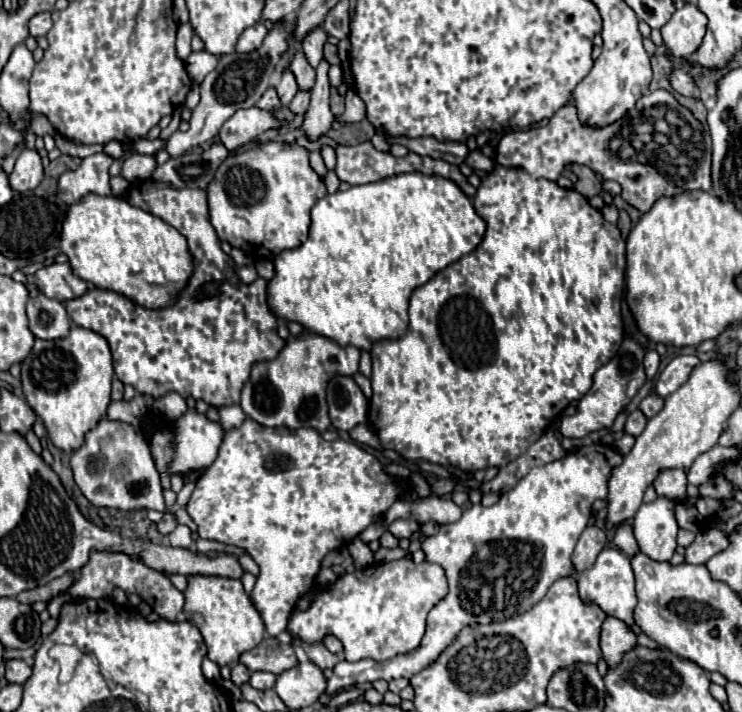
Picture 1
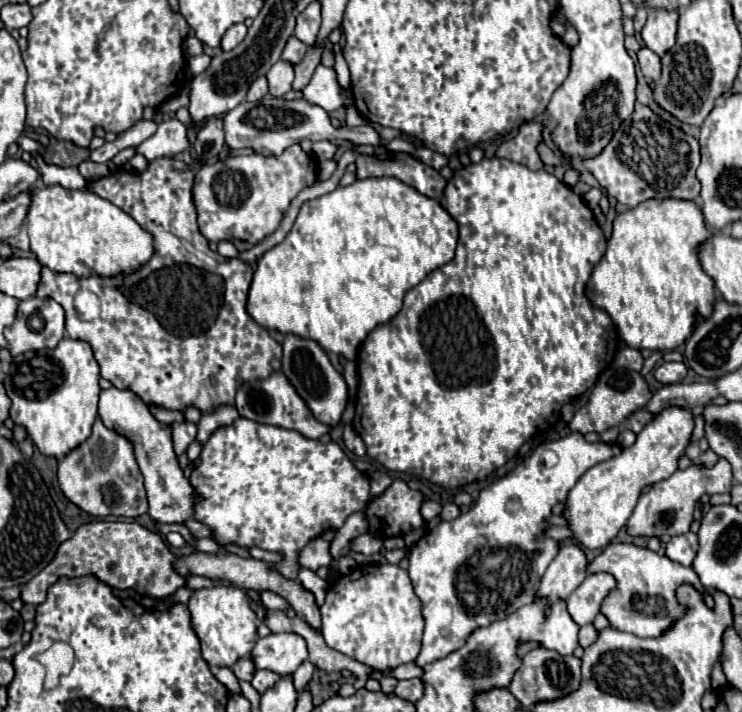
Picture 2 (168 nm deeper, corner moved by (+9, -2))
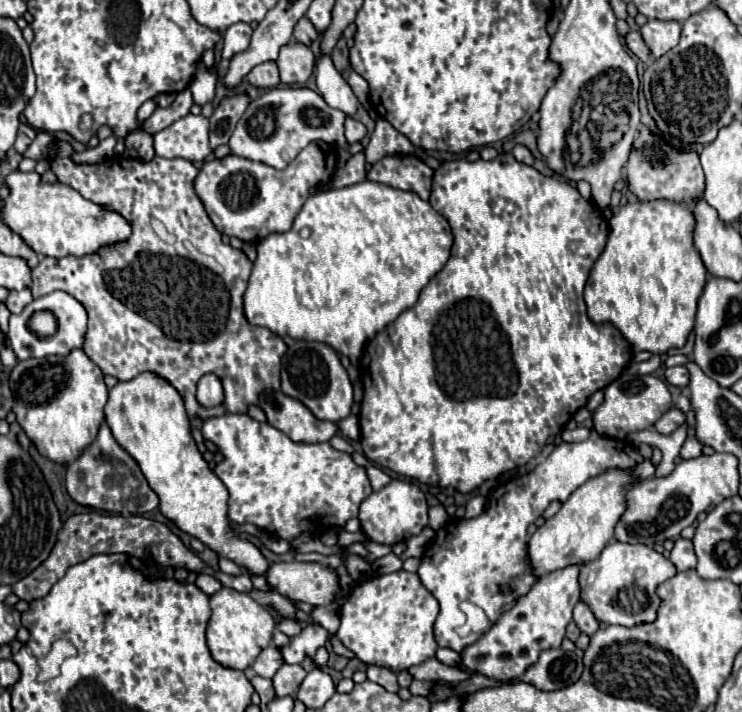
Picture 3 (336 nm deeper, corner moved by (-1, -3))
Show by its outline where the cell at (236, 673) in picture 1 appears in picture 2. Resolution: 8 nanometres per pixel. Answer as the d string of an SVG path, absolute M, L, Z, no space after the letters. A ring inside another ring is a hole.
M251 655L241 657L241 659L233 665L233 673L235 673L235 677L237 677L239 681L251 681L251 679L253 679L253 671L255 671L255 667L253 667Z

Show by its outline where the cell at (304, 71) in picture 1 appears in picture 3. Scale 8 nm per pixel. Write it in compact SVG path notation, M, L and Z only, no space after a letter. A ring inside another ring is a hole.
M307 18L299 20L299 24L295 26L295 32L293 32L295 42L305 44L305 46L311 46L311 44L317 40L317 36L319 36L319 34L315 32L315 28L311 28L311 22L309 22Z

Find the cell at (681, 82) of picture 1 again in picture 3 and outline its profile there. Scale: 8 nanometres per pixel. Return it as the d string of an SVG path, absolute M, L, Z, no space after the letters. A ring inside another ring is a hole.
M629 32L629 34L627 34L627 46L629 46L629 50L631 50L641 62L649 62L649 60L651 60L651 52L649 52L649 48L647 48L647 44L643 42L643 38L641 38L639 32Z

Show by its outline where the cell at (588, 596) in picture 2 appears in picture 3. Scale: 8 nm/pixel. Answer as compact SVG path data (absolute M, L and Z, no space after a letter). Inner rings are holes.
M581 600L581 602L577 602L577 606L575 606L575 610L573 610L573 620L577 622L577 626L581 628L581 632L585 632L585 634L595 634L597 630L599 630L599 620L595 618L595 614L591 612L591 608Z

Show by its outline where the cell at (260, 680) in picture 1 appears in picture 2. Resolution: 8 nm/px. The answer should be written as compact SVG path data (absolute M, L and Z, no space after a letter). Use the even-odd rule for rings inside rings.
M255 671L255 677L251 681L251 685L259 691L259 693L265 693L269 687L273 687L273 683L277 683L281 679L281 675L273 673L273 671Z

